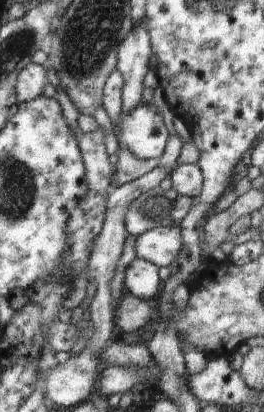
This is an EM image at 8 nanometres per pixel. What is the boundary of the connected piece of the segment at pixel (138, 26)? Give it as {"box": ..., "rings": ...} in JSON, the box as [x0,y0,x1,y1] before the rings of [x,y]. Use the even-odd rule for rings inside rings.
{"box":[116,22,152,111],"rings":[[[141,22],[133,24],[120,42],[116,70],[124,80],[122,88],[123,111],[130,111],[142,102],[143,78],[147,74],[152,57],[149,31]]]}

